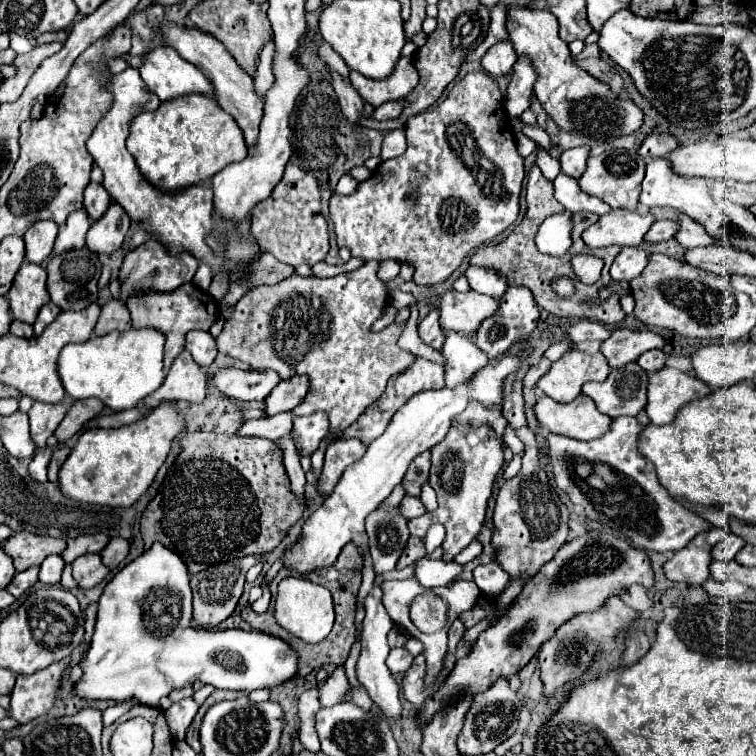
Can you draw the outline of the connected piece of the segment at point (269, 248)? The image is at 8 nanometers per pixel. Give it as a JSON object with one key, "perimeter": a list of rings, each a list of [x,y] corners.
{"perimeter":[[[287,163],[281,183],[263,203],[257,203],[253,207],[251,215],[255,239],[259,239],[261,249],[275,255],[281,263],[297,267],[303,263],[315,265],[319,261],[325,261],[329,253],[329,231],[327,221],[321,213],[321,193],[313,173]]]}

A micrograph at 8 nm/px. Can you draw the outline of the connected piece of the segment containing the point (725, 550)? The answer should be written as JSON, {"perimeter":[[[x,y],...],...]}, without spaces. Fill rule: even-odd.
{"perimeter":[[[729,533],[723,541],[719,541],[713,549],[711,549],[711,557],[715,561],[731,561],[741,549],[743,549],[745,541],[739,537],[739,535],[733,535]]]}

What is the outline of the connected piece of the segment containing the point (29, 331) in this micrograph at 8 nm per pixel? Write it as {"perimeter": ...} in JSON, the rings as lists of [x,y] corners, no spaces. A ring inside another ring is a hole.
{"perimeter":[[[13,321],[11,323],[11,335],[15,337],[25,337],[25,339],[31,339],[33,337],[33,327],[27,325],[27,323],[19,323],[19,321]]]}

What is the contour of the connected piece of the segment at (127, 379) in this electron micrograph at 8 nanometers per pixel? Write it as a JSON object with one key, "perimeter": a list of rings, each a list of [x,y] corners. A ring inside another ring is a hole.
{"perimeter":[[[153,327],[129,329],[123,333],[109,333],[105,337],[91,337],[85,343],[65,345],[59,353],[57,371],[65,393],[73,399],[101,399],[113,411],[135,407],[143,397],[153,393],[165,379],[163,373],[163,333]]]}

